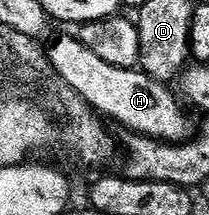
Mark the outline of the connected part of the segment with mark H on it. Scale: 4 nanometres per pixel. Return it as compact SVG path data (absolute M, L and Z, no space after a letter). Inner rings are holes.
M76 36L61 37L53 46L48 46L49 61L55 67L55 71L59 71L59 75L63 75L63 79L71 87L75 87L75 91L84 99L91 109L97 110L102 118L118 121L121 125L133 129L134 134L142 137L156 137L162 141L170 143L180 143L190 136L189 117L181 110L182 102L173 98L173 93L162 82L148 77L141 72L140 68L124 69L123 67L115 67L111 63L107 63L103 59L99 59L99 55L95 55L95 51L91 51Z

